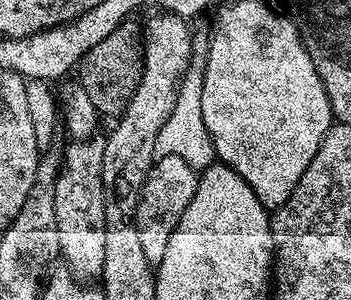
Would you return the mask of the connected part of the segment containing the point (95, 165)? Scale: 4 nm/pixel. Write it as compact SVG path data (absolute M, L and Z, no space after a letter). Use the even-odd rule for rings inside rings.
M92 138L68 143L67 156L62 157L59 176L55 179L55 209L57 210L57 230L59 231L59 251L62 259L67 259L66 267L80 282L95 282L103 275L105 266L105 194L101 182L101 158L103 140Z

